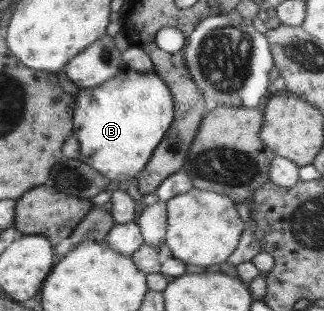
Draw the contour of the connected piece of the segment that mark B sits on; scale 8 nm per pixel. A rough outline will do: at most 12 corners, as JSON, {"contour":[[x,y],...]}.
{"contour":[[119,70],[75,99],[78,160],[120,183],[174,119],[155,72]]}

